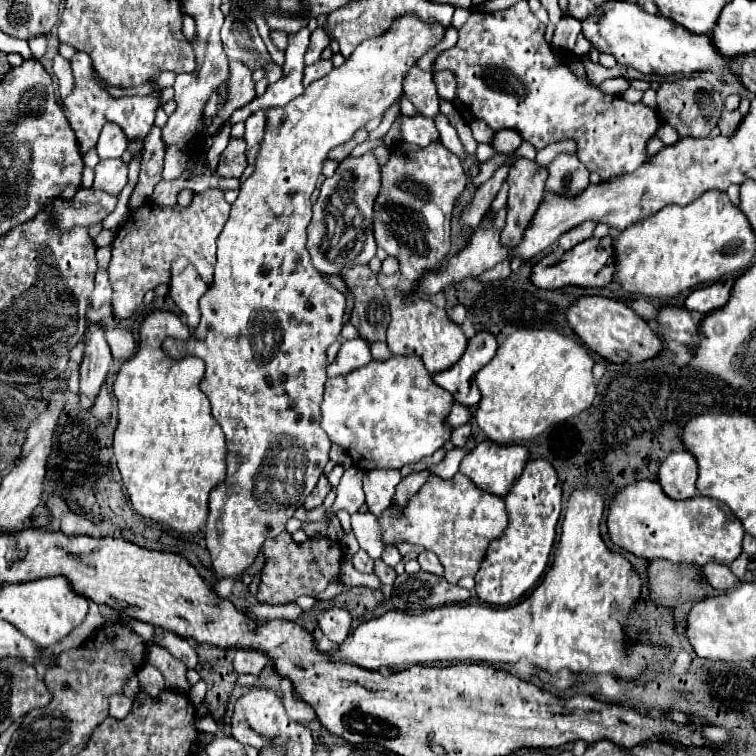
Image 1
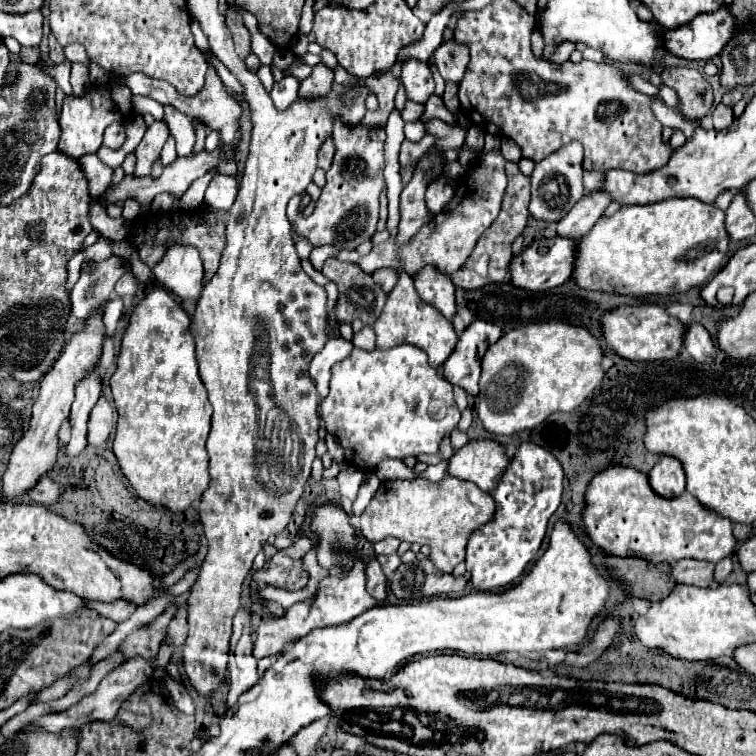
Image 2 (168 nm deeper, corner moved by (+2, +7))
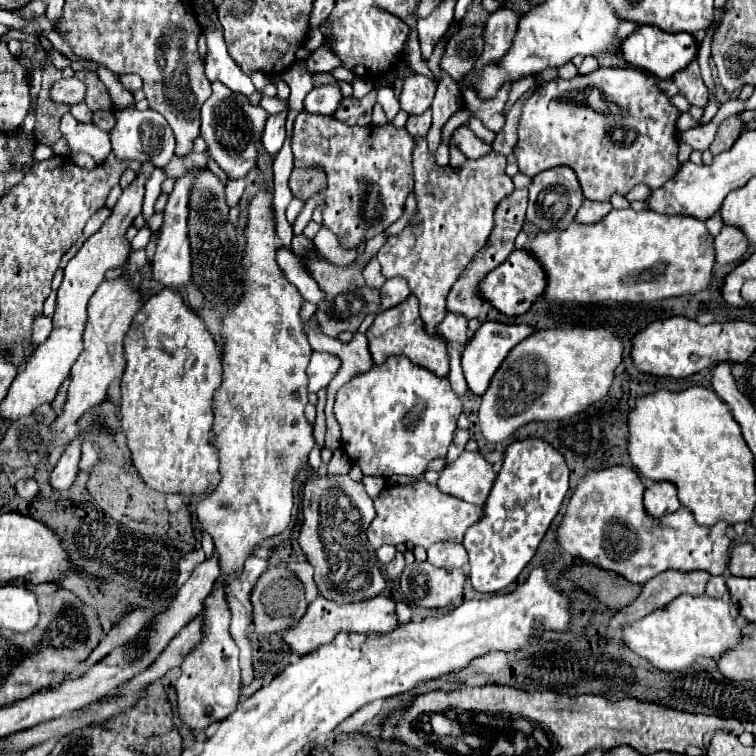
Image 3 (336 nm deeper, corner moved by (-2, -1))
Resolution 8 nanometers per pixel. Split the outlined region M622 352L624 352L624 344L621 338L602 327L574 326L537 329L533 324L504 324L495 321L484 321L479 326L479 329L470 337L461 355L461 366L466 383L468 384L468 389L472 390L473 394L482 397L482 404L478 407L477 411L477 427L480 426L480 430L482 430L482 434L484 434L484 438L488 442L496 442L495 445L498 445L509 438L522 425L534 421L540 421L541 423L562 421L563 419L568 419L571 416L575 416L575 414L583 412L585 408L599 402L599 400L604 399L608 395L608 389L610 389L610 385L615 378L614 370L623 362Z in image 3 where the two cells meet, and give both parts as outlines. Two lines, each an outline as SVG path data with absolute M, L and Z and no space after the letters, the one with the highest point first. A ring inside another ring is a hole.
M495 321L481 323L479 329L470 337L461 355L461 366L468 389L477 396L486 393L495 372L500 368L506 356L517 344L529 338L535 331L537 327L533 324L504 324Z
M574 326L574 327L556 327L551 329L537 329L534 334L531 334L529 338L522 340L520 344L517 344L514 349L506 356L504 362L502 362L500 368L495 372L489 387L481 397L481 406L478 407L477 411L477 427L480 426L484 438L488 442L496 442L495 445L500 444L505 439L509 438L518 428L522 425L526 425L530 422L540 421L541 423L552 422L552 421L562 421L563 419L568 419L571 416L575 416L580 412L583 412L585 408L599 402L608 395L608 389L612 384L616 370L616 367L622 363L622 352L624 352L624 344L618 335L602 327L589 327L589 326Z

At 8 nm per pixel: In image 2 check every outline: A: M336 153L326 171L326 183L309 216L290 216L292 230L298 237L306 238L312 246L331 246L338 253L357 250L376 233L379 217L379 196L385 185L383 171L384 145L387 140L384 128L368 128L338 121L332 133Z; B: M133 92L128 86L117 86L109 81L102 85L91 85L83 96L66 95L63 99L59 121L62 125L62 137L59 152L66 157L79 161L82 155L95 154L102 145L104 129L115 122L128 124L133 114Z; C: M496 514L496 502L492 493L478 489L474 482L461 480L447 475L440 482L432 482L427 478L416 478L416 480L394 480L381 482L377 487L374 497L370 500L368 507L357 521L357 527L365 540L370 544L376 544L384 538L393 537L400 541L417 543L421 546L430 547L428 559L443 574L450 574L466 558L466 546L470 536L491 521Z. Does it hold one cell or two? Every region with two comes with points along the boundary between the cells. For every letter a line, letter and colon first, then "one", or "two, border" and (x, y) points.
A: one
B: one
C: one

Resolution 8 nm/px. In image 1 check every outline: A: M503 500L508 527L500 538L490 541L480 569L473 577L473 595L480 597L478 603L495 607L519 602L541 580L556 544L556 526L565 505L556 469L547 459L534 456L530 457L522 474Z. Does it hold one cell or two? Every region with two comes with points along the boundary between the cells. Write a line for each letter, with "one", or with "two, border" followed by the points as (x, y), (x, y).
A: one

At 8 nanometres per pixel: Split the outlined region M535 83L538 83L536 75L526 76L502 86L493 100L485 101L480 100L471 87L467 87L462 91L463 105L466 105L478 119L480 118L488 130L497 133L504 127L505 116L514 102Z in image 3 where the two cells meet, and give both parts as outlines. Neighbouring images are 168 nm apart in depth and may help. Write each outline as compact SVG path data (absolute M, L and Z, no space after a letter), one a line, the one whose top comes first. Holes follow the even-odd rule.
M536 75L526 76L512 83L511 89L508 94L509 98L506 101L507 103L505 104L505 107L501 111L503 112L503 115L506 116L506 114L510 111L510 108L513 106L514 102L516 102L516 100L518 100L518 98L520 98L522 94L530 90L530 88L532 88L535 83L538 83Z
M512 83L502 86L493 100L485 101L480 100L471 87L467 87L462 91L463 105L466 105L478 119L480 118L488 130L493 130L494 133L500 132L505 122L505 115L501 111L507 103L511 86Z

